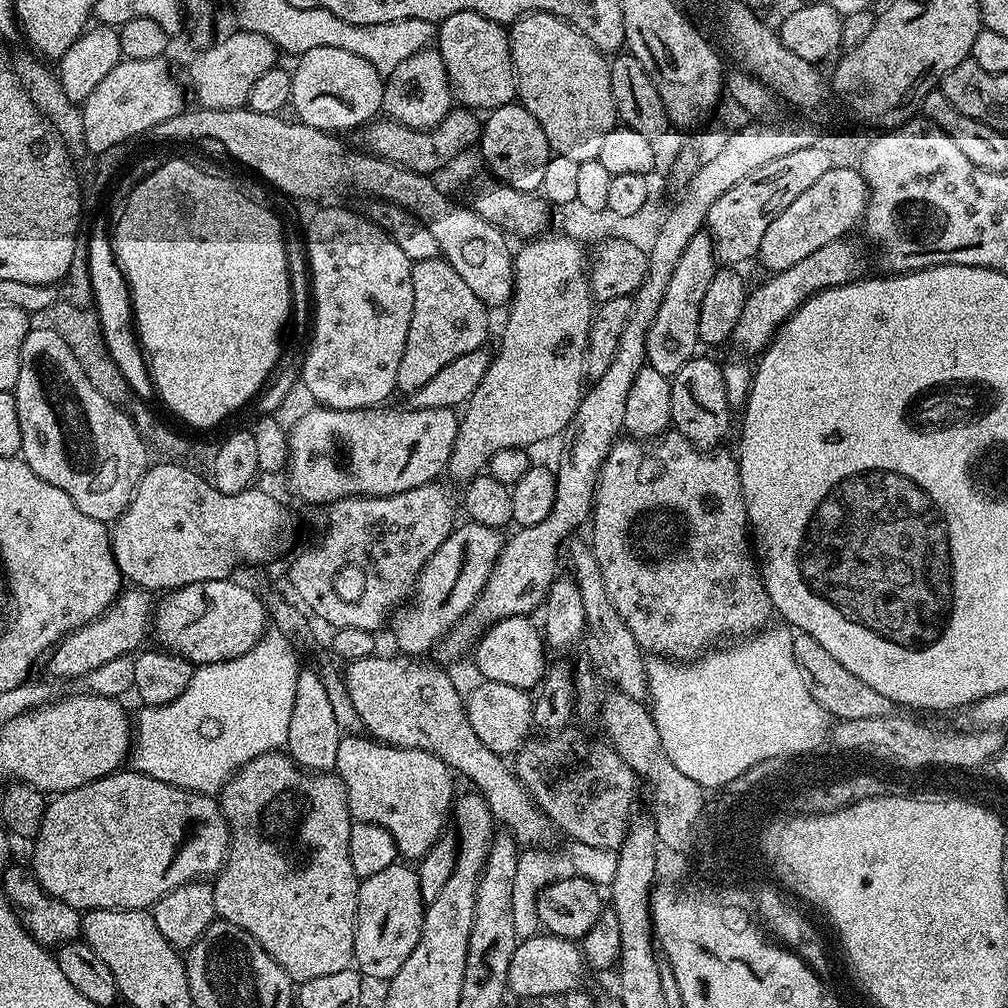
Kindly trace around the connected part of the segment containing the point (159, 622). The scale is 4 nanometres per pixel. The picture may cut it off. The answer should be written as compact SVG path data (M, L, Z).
M230 578L173 588L161 600L164 601L155 605L150 625L154 640L156 636L163 651L186 658L193 666L245 656L266 635L270 624L263 599L245 587L236 586Z

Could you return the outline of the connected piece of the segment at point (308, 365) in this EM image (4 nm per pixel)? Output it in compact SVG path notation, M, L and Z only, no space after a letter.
M324 208L321 212L316 212L312 216L312 221L308 224L308 240L306 239L306 255L308 257L308 270L310 273L310 300L314 305L314 312L316 308L316 321L312 324L312 345L308 348L308 353L305 351L302 356L302 388L309 392L313 396L317 405L333 408L334 410L354 410L355 408L374 408L385 403L384 400L391 392L397 391L396 379L398 378L398 362L402 362L402 350L406 346L406 334L410 330L410 314L414 310L414 282L412 281L412 266L413 261L410 258L406 258L406 254L402 254L402 246L398 246L398 242L394 242L394 238L387 236L375 222L369 220L367 215L361 214L360 216L356 212L351 212L348 208Z

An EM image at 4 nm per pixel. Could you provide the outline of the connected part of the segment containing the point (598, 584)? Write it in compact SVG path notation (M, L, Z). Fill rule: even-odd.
M572 538L566 544L566 564L570 567L570 575L576 579L578 590L582 590L582 606L586 614L586 632L596 643L600 651L600 660L604 668L616 684L615 687L626 693L630 698L643 701L648 696L648 675L644 669L646 663L645 653L640 643L630 634L630 626L622 622L622 614L614 610L614 602L610 602L610 594L606 594L606 586L602 582L602 570L598 570L596 556L591 547L577 538Z

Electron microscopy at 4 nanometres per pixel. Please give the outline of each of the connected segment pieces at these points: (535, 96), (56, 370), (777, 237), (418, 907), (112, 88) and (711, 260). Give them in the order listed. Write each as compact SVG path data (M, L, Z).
M530 12L521 16L511 25L508 41L512 51L512 61L516 71L516 90L519 103L542 126L549 149L562 158L574 158L581 164L587 160L598 160L598 150L602 150L602 138L617 127L616 103L610 90L609 61L605 53L599 52L591 42L574 26L562 18L545 12Z
M32 328L26 334L14 395L18 426L22 430L19 455L24 463L38 474L38 478L46 478L50 486L66 490L82 514L90 514L90 518L105 522L117 520L128 509L138 482L150 467L149 445L128 413L102 398L102 394L90 386L90 378L86 378L82 366L78 366L78 358L74 358L70 346L49 328Z
M833 166L810 186L774 222L770 222L769 229L762 236L762 246L758 253L759 263L764 263L769 273L775 274L782 270L790 270L794 262L802 262L802 258L810 258L814 250L822 250L826 242L834 242L847 237L852 227L859 225L864 219L864 212L868 208L868 183L855 167L840 168Z
M397 862L386 866L386 870L378 874L363 877L356 907L356 933L352 955L361 977L369 981L372 979L387 982L394 978L394 974L398 974L398 970L402 970L402 962L406 962L406 958L410 958L410 950L418 946L425 907L416 868L407 863Z
M164 58L159 60L121 59L120 64L114 66L114 70L110 70L110 74L106 74L106 78L102 78L102 82L98 82L98 86L94 86L94 94L90 94L90 98L84 100L82 105L84 113L80 116L81 122L84 123L84 144L89 148L89 153L95 154L102 150L110 150L110 146L119 144L127 145L128 140L142 135L143 132L156 129L162 122L185 111L185 89L182 84L182 89L180 89L180 84L172 77L166 61L167 59Z
M701 230L686 242L686 250L678 258L678 266L674 266L674 274L670 274L670 286L666 286L666 298L662 298L662 306L658 306L658 314L645 334L647 367L658 370L658 374L669 378L678 374L686 362L697 355L700 335L698 322L702 314L702 298L706 298L706 289L710 286L714 274L718 271L716 246L707 231Z

